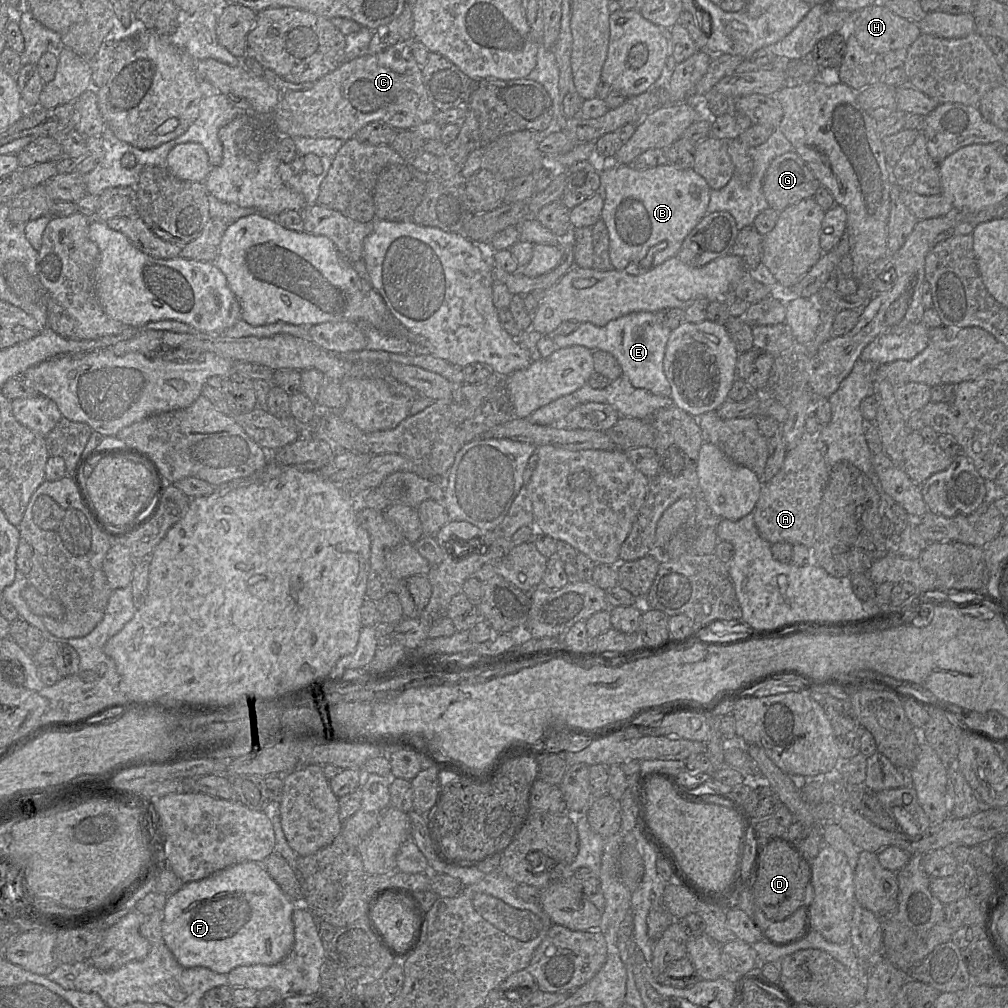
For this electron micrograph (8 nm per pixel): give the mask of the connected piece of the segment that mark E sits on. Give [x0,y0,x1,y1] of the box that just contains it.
[553,312,671,397]

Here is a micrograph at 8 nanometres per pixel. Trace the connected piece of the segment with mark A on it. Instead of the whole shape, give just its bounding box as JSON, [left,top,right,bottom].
[753,432,830,546]

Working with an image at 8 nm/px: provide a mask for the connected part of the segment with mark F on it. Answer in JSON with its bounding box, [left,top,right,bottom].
[163,861,295,975]

